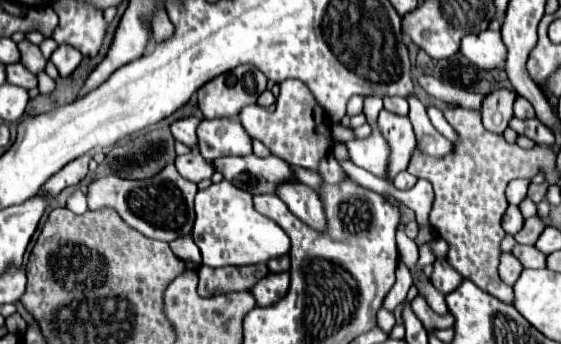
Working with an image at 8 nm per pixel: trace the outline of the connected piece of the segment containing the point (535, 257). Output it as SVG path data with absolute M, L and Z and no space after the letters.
M517 244L511 252L515 258L519 258L519 262L525 268L545 268L545 254L541 254L535 246L519 246Z

